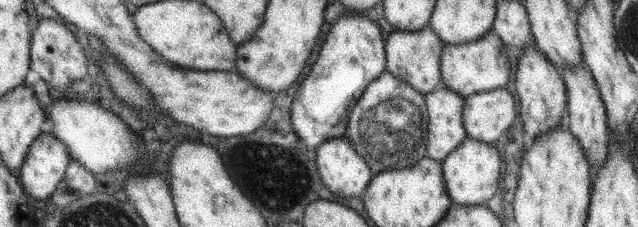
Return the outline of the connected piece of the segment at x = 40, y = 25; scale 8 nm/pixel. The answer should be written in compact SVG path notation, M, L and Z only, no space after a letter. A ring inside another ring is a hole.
M38 18L38 22L30 35L30 69L37 72L40 79L51 89L53 94L70 91L69 85L79 81L87 73L87 57L77 44L73 33L63 22L53 18Z

